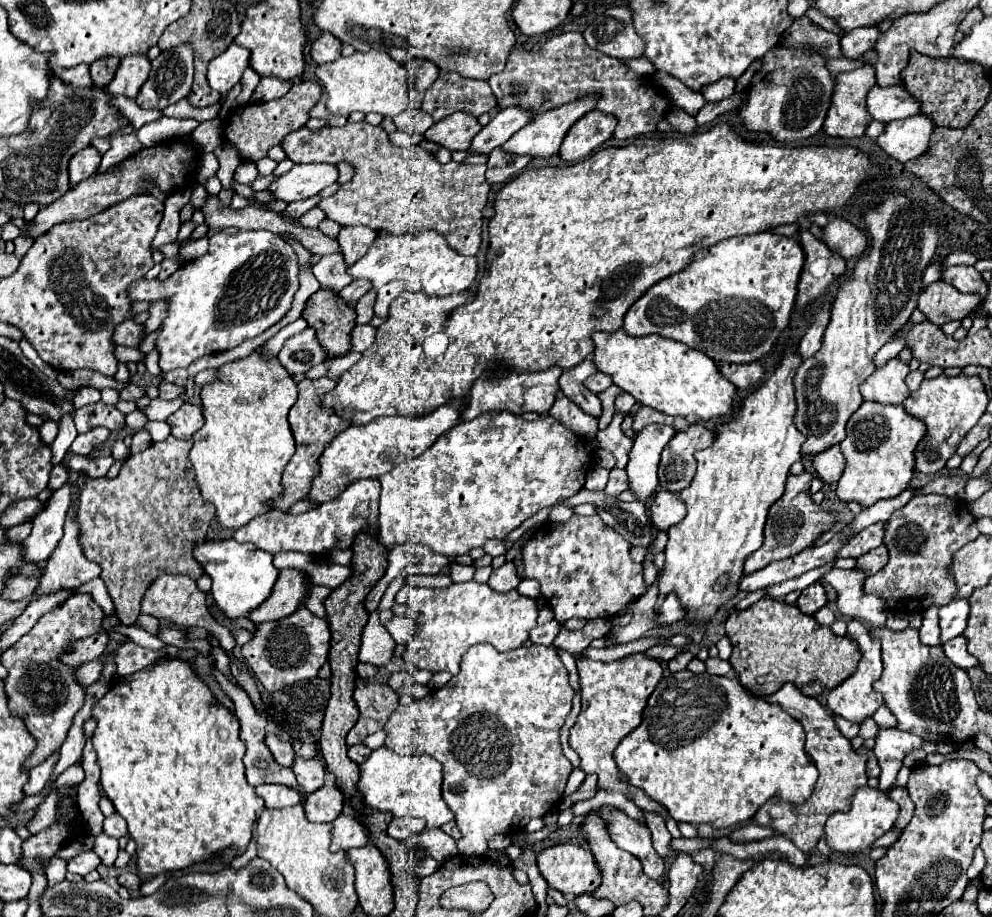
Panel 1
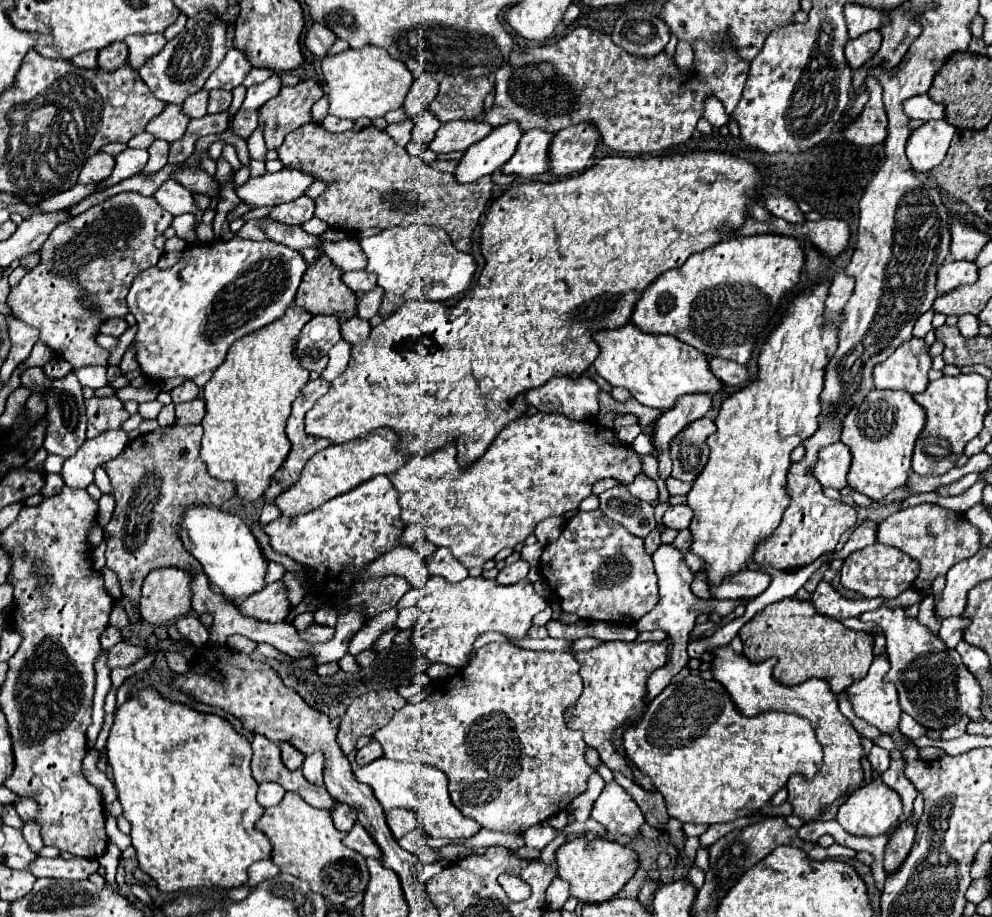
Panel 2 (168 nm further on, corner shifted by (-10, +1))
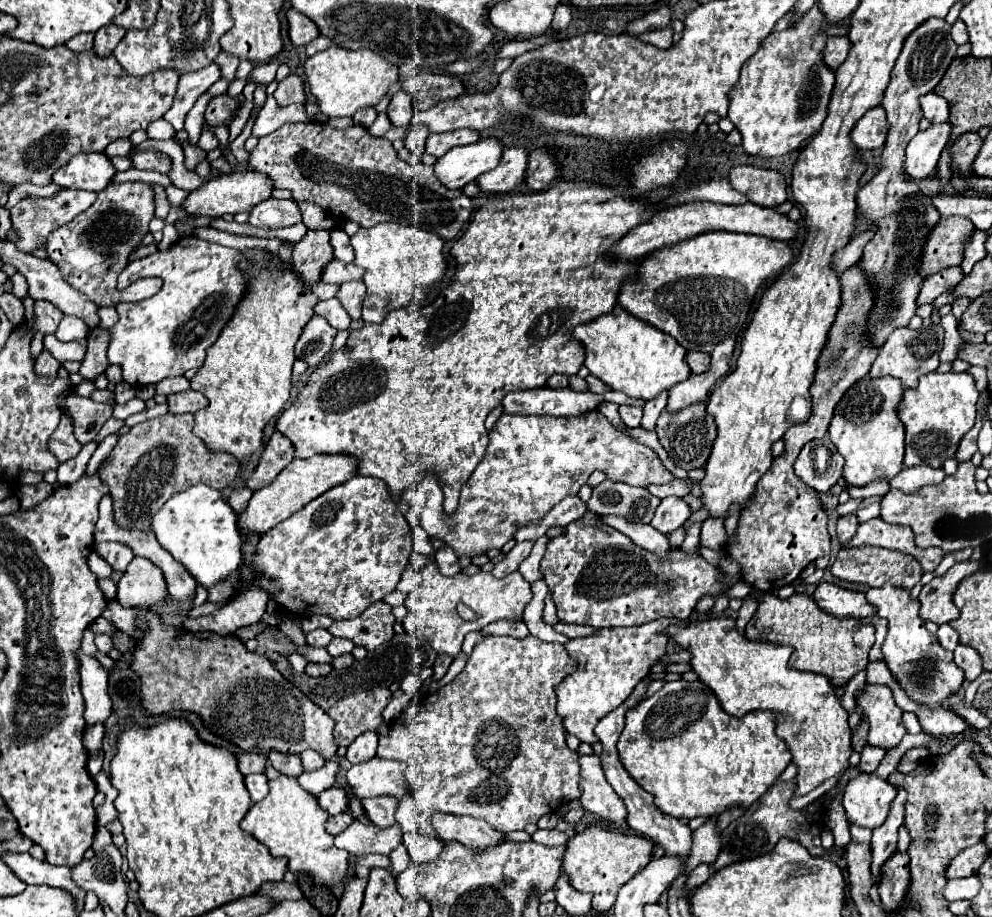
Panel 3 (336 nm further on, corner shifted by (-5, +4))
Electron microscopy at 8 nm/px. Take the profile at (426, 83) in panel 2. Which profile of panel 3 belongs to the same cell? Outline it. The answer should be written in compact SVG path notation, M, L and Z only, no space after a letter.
M401 89L391 97L391 103L387 107L387 117L389 121L399 127L399 125L409 125L413 121L413 103L411 97Z

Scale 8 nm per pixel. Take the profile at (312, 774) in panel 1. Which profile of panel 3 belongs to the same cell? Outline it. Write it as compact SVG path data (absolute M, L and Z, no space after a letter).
M307 749L305 753L301 753L301 761L303 761L305 771L315 771L315 769L321 769L325 765L325 759L315 749Z

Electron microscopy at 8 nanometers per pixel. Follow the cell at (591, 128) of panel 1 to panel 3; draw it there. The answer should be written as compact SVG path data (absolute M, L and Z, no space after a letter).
M537 149L529 155L529 165L525 173L525 183L531 191L543 191L557 175L557 163L549 149Z

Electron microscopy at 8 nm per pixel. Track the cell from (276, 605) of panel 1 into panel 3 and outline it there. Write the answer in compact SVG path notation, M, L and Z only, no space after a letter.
M253 587L241 597L237 595L235 599L231 599L213 615L205 615L197 619L185 617L183 627L187 631L213 631L221 635L233 635L239 627L257 623L267 609L267 601L269 601L269 595L259 587Z

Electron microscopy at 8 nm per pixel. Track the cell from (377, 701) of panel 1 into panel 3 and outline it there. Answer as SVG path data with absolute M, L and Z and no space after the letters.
M375 687L371 691L353 693L337 701L327 715L335 721L333 739L337 747L347 747L353 739L365 731L377 731L383 723L383 709L391 701L391 691Z

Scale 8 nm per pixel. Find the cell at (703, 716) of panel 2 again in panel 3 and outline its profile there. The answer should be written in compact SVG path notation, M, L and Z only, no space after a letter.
M683 679L665 683L655 695L651 695L649 699L641 701L637 707L633 707L633 709L627 711L625 729L623 729L623 733L621 733L621 737L619 737L619 741L617 741L617 753L619 753L619 759L621 759L623 767L627 769L627 773L629 773L645 791L649 791L649 793L655 797L655 805L657 805L663 813L673 815L673 817L677 817L677 819L679 819L679 817L687 817L687 819L691 819L691 817L711 817L711 815L721 815L723 811L733 809L733 807L749 807L751 803L755 803L755 801L779 779L779 775L783 773L783 769L791 763L791 753L789 753L785 741L775 735L775 717L773 717L773 713L753 711L753 713L747 713L747 715L741 717L741 719L731 717L731 715L727 715L727 713L721 709L717 697L713 695L713 691L711 691L709 687L705 687L701 681L687 683L687 681L683 681Z

